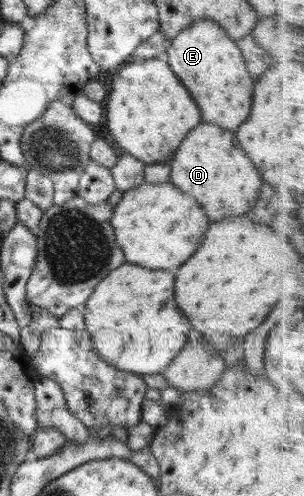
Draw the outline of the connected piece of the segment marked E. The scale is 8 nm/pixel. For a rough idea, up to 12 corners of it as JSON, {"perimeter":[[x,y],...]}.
{"perimeter":[[217,22],[170,40],[204,122],[236,130],[256,80]]}

